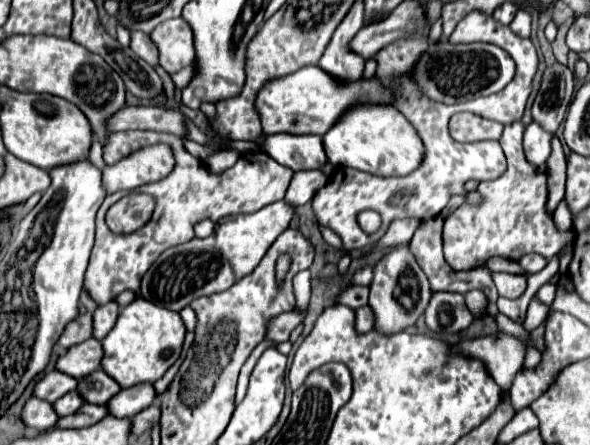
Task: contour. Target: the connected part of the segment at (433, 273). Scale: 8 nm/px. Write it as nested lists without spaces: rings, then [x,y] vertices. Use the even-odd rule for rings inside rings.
[[[436,216],[432,220],[426,220],[424,224],[418,226],[414,238],[410,240],[410,252],[414,252],[414,258],[418,262],[418,266],[424,270],[424,274],[428,276],[430,280],[430,286],[432,286],[432,292],[458,292],[458,294],[466,294],[468,290],[474,290],[474,288],[480,288],[484,290],[484,294],[488,298],[489,302],[496,302],[499,295],[492,280],[490,280],[490,270],[486,268],[474,268],[470,272],[454,272],[443,256],[443,230],[444,220],[442,216]]]

